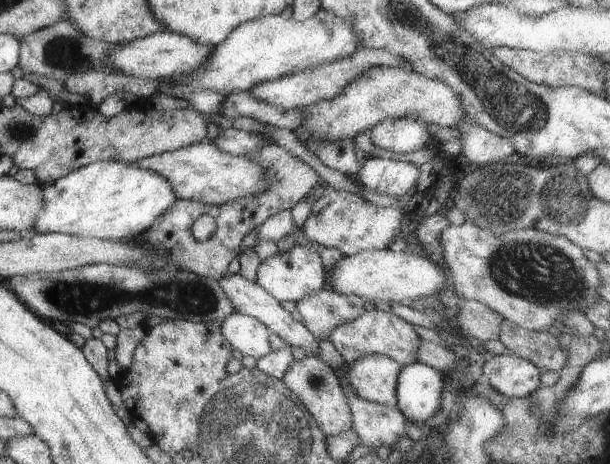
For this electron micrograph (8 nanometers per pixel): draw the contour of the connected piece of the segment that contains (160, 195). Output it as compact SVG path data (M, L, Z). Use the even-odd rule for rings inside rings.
M100 160L75 169L42 186L43 208L34 222L34 232L66 234L101 240L135 239L154 220L178 201L173 188L161 175L133 163Z

